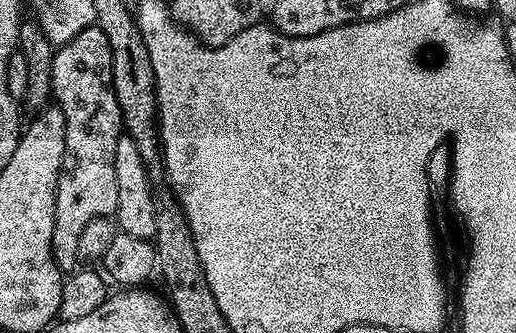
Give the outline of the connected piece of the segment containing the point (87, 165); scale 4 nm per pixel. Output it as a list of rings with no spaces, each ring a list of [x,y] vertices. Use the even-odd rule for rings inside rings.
[[[90,26],[82,29],[74,41],[55,48],[53,57],[52,96],[62,109],[62,117],[66,117],[66,149],[62,169],[58,177],[58,189],[54,197],[54,233],[52,234],[52,256],[61,272],[71,273],[77,270],[78,240],[82,229],[95,219],[107,219],[115,216],[118,205],[118,180],[114,173],[114,149],[118,149],[118,141],[122,138],[122,124],[118,97],[114,97],[112,84],[112,54],[110,41],[106,41],[106,33],[101,27]]]

